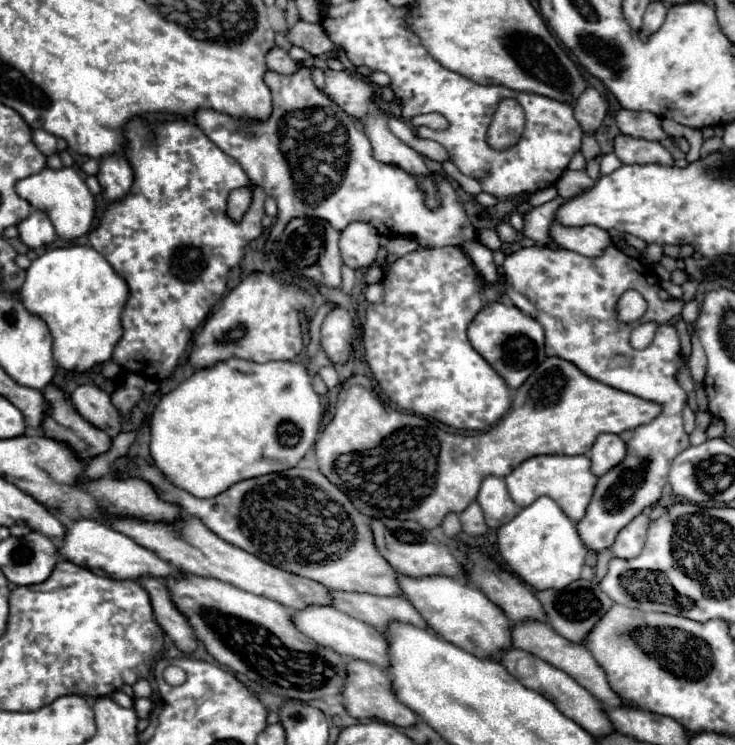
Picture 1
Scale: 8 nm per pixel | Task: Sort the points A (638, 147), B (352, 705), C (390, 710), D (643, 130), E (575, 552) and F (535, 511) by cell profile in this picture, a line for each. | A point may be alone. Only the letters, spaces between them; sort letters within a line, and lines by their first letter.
A
B C
D
E F

